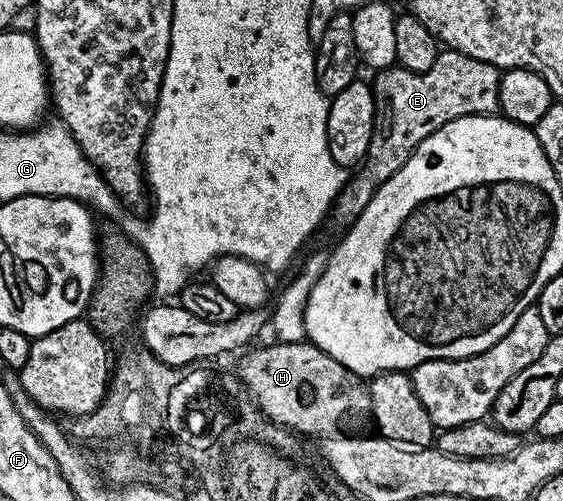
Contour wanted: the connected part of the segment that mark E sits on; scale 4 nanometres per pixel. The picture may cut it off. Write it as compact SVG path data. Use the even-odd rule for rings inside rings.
M451 50L441 51L434 66L430 66L430 70L425 72L411 72L399 66L379 69L375 73L376 80L371 81L376 113L374 114L374 134L370 134L368 154L359 167L351 173L343 190L336 195L336 200L330 209L330 220L341 226L354 223L370 202L370 198L374 198L376 191L407 162L412 151L426 138L430 138L434 130L446 126L446 122L454 122L454 118L463 116L486 116L495 113L500 107L498 90L501 75L501 69L494 67L490 62L478 62L478 58L470 58L466 54Z

